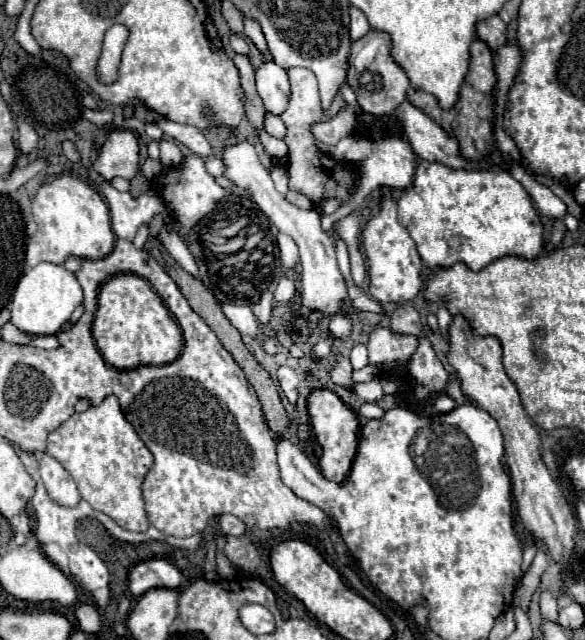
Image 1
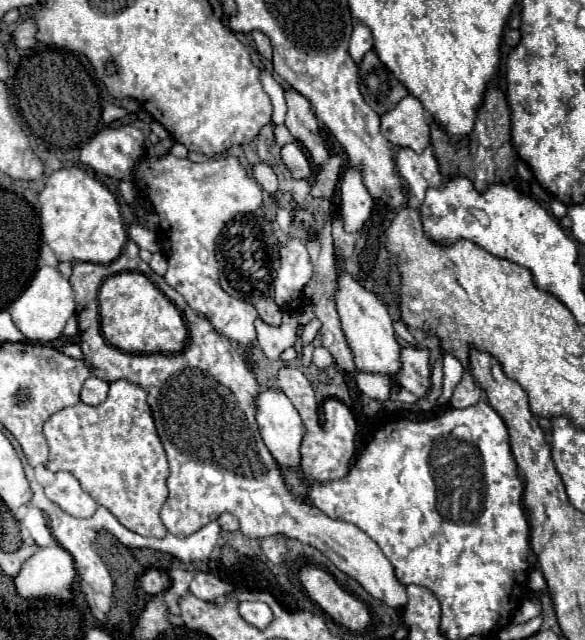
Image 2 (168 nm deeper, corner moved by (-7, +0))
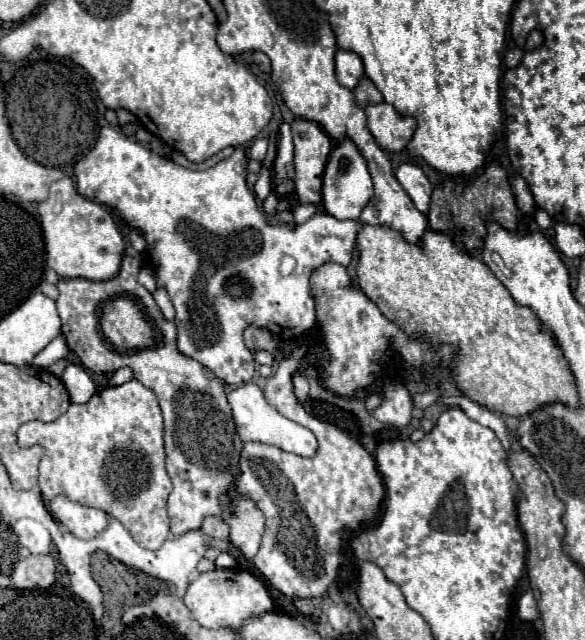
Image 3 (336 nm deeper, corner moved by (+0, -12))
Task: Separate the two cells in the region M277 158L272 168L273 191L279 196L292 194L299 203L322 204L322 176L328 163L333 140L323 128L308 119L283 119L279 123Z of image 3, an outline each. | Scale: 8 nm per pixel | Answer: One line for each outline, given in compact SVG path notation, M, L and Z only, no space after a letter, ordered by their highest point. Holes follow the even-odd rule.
M289 120L279 123L277 158L272 168L273 191L279 196L294 194L294 145Z
M291 119L292 143L294 145L293 166L295 170L294 196L299 203L322 204L322 176L328 163L333 140L323 131L323 128L308 119Z

